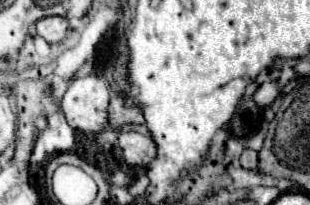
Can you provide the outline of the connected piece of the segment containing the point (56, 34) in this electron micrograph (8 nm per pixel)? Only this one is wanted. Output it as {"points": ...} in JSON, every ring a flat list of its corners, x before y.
{"points":[[45,16,35,24,35,28,37,28,37,34,43,36,49,44,57,44,63,40,67,32,69,20,65,16]]}

